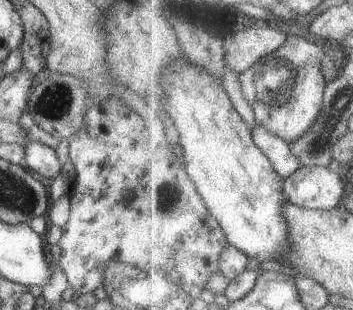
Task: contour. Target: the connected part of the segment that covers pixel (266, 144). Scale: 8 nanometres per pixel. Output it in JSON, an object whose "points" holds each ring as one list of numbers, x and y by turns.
{"points":[[258,121,253,130,258,147,272,159,278,173,287,179,303,168,302,159,294,155,288,140,276,135,272,129,268,129,266,125,261,125]]}

